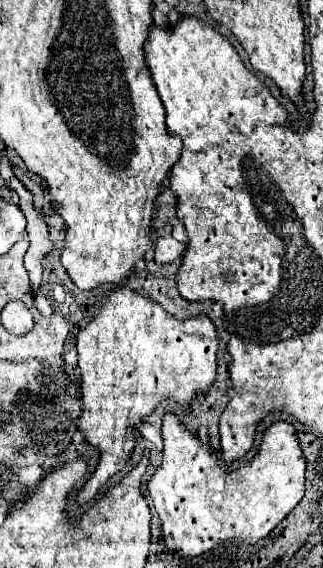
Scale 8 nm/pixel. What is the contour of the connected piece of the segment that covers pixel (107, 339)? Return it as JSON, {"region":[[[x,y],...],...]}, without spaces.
{"region":[[[119,287],[101,305],[101,311],[93,321],[77,335],[79,353],[79,373],[81,373],[81,417],[77,429],[83,433],[85,443],[99,451],[99,463],[93,475],[77,493],[77,503],[85,505],[97,491],[119,473],[129,461],[135,449],[135,429],[137,423],[145,423],[147,417],[157,411],[159,405],[179,405],[189,407],[195,399],[205,397],[215,381],[215,353],[217,353],[217,333],[215,325],[207,317],[193,317],[187,321],[177,321],[169,317],[161,305],[141,297],[129,287]]]}

